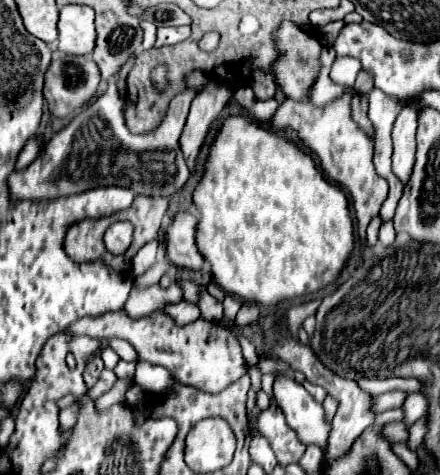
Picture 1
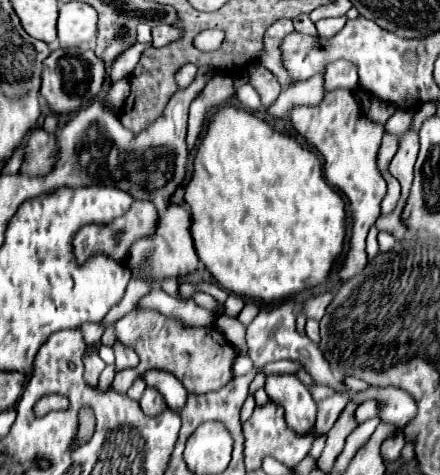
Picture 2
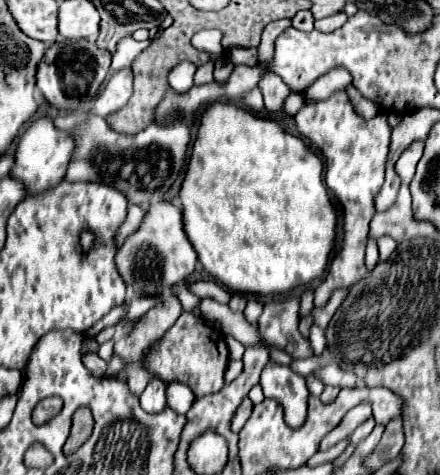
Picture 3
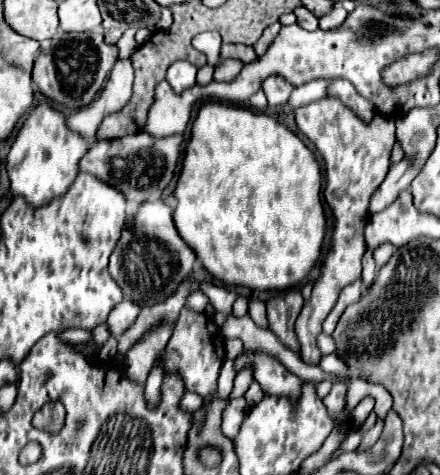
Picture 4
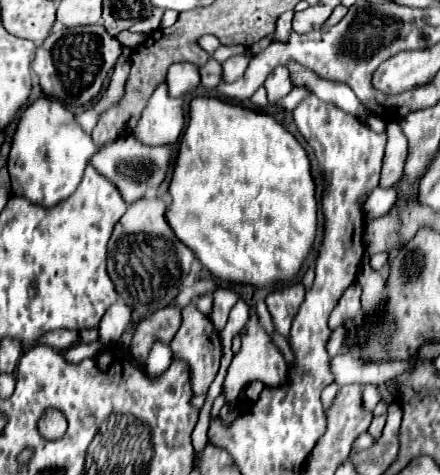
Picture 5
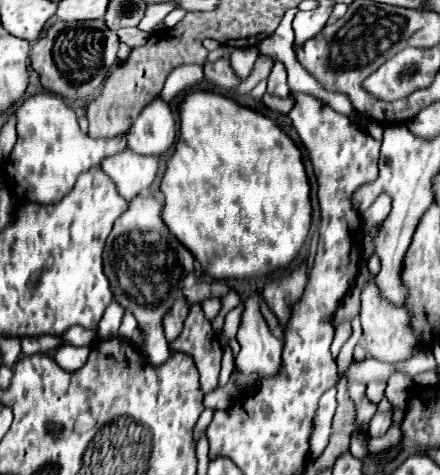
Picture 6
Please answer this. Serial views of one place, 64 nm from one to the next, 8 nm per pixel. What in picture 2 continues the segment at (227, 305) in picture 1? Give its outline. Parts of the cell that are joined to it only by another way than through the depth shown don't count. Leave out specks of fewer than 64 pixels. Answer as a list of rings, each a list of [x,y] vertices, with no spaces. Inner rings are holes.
[[[228,294],[228,300],[224,302],[224,308],[226,308],[226,314],[240,314],[244,306],[244,300],[236,294]]]

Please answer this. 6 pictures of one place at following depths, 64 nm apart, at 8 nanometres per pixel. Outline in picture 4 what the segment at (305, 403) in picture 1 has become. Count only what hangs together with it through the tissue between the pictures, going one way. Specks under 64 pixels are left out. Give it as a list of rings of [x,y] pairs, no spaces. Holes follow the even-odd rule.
[[[254,352],[252,360],[258,360],[254,378],[256,378],[256,382],[260,382],[264,394],[286,396],[292,406],[296,406],[300,402],[302,384],[304,384],[302,378],[288,372],[284,368],[284,364],[280,364],[276,358],[272,358],[264,352]]]

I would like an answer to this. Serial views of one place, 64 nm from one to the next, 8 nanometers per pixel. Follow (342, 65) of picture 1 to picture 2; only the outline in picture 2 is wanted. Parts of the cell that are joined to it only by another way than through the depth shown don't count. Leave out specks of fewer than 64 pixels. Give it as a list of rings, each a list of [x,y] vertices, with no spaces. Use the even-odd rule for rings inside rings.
[[[348,60],[332,62],[326,70],[326,90],[334,88],[356,88],[358,86],[358,72],[356,66]]]

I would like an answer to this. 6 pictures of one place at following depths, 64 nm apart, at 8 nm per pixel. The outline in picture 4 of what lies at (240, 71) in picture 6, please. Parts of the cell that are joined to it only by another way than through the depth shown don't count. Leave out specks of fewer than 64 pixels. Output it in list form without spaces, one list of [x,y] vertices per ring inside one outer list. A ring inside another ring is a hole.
[[[222,60],[214,70],[214,80],[216,82],[234,80],[236,72],[240,72],[240,68],[242,68],[242,62],[238,62],[238,60]]]

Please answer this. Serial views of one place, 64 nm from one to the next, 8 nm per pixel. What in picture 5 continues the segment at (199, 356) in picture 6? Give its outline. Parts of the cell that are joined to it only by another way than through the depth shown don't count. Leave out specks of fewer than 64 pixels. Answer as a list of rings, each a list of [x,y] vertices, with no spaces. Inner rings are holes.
[[[188,304],[182,310],[182,324],[176,332],[176,336],[170,342],[172,358],[174,360],[184,360],[190,370],[190,388],[194,394],[206,394],[210,384],[214,382],[218,368],[220,368],[220,358],[222,358],[222,344],[220,344],[220,334],[214,330],[212,322],[208,316],[198,312],[196,304]]]

